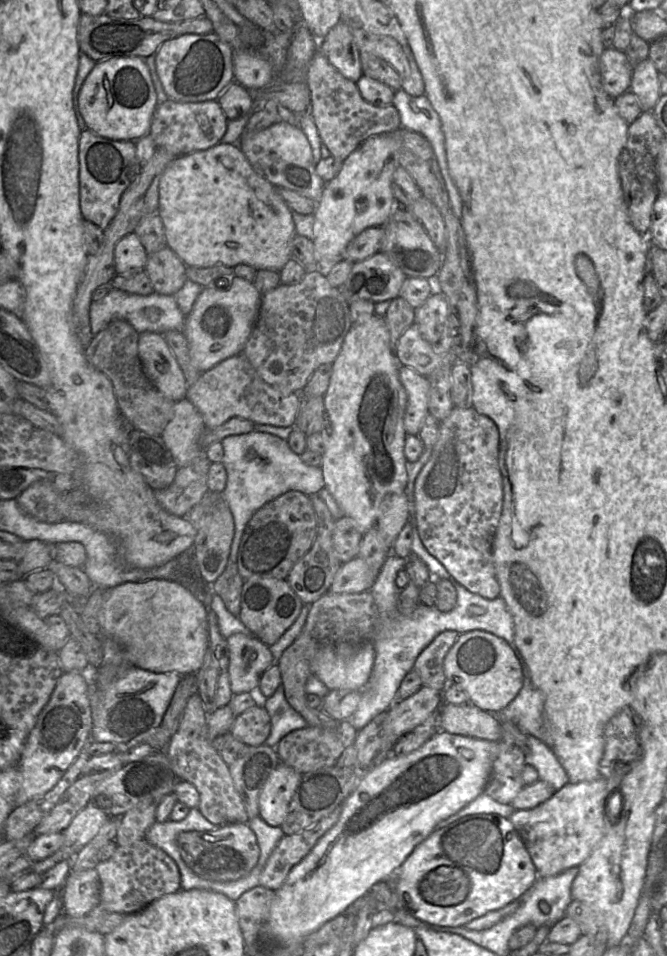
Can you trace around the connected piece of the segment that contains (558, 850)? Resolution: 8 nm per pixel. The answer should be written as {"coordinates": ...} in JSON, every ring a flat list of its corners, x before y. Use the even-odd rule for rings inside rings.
{"coordinates":[[599,778,594,781,567,783,537,807,515,810,512,813,508,820,512,822,522,838,537,870,538,877,555,876,569,868,579,867,588,859,604,836,607,794,606,778]]}

